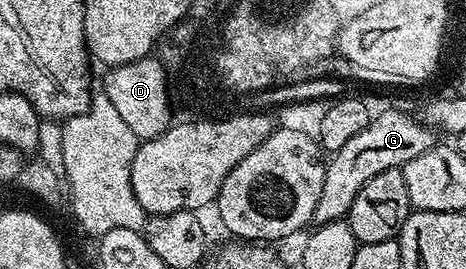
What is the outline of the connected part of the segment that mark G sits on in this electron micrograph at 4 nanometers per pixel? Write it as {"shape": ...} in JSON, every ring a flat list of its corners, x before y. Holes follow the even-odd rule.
{"shape":[[391,109,374,118,365,131,357,131,341,151,330,154,323,170,323,186,321,199,315,208,313,218,316,226,328,225,334,221,344,220,347,212,353,207,353,199,357,199,357,191,373,179,373,175,381,175,381,171,398,169,409,159,417,159,425,151,429,151,437,144,436,134,430,125,422,120,410,117,407,113,398,113],[435,136,435,137,434,137]]}

